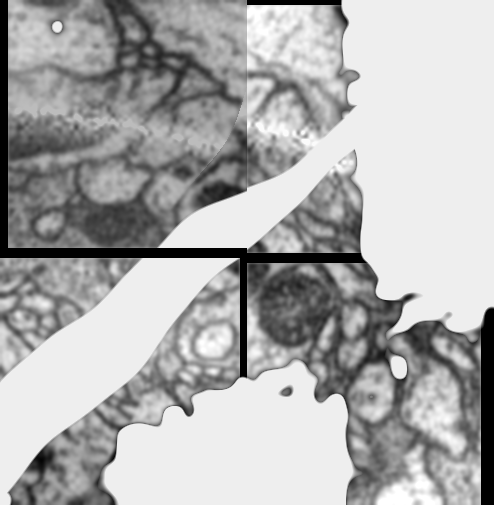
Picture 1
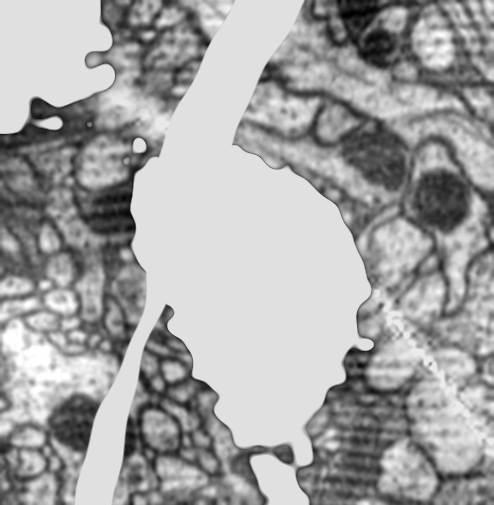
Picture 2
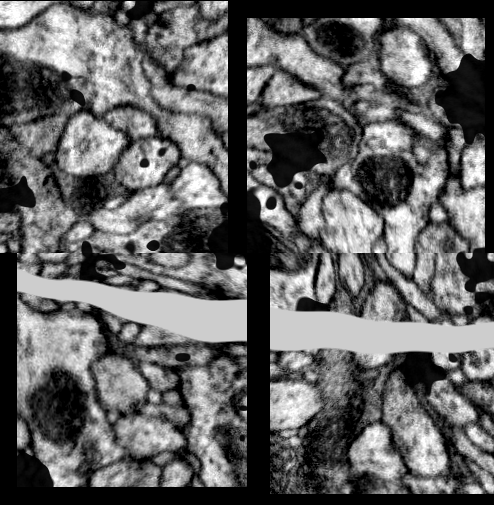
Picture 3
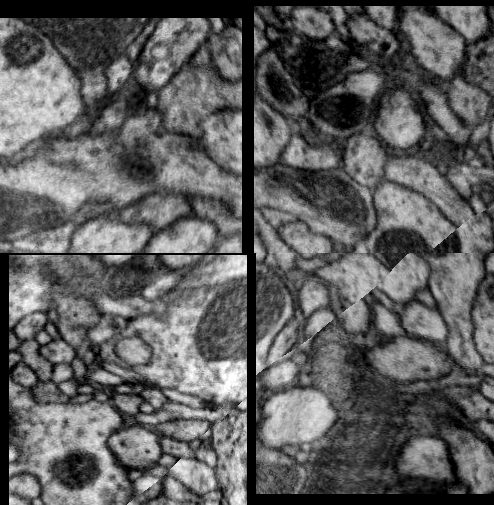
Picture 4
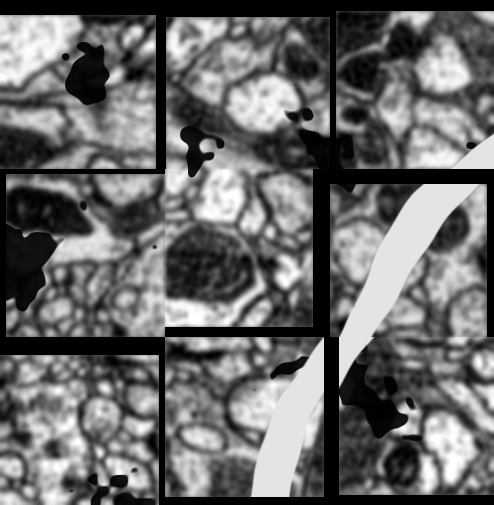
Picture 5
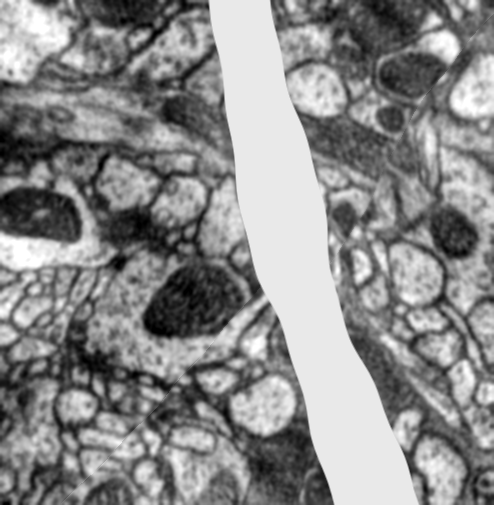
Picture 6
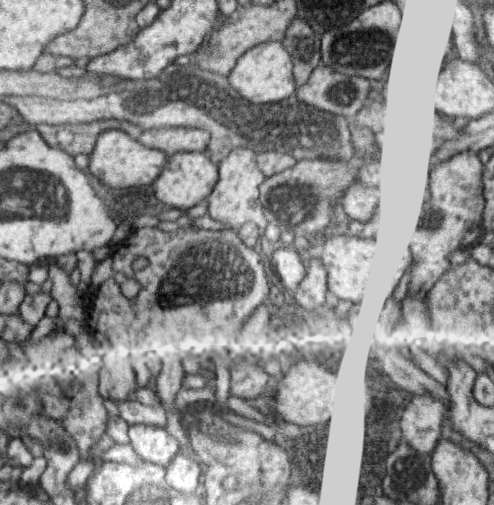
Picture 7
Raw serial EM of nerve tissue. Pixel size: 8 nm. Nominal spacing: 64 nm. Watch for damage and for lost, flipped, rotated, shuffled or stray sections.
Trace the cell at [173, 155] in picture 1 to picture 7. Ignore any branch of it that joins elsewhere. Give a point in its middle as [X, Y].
[171, 141]

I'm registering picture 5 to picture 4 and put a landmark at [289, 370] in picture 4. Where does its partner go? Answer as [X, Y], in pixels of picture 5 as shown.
[249, 363]

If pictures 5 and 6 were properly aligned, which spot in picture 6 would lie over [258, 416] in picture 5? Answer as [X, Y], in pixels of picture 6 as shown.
[243, 421]

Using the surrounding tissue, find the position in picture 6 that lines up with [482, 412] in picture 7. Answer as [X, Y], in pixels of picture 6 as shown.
[474, 416]

